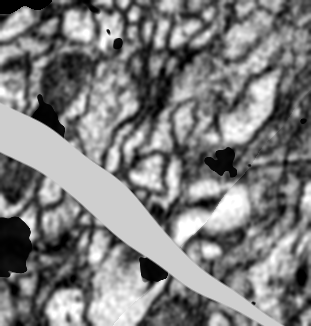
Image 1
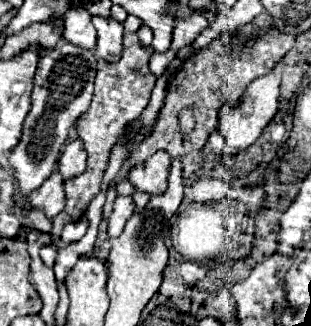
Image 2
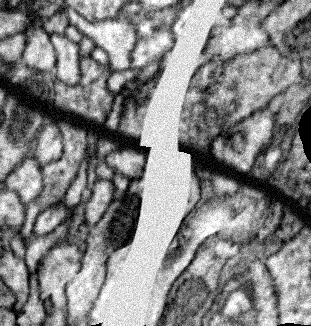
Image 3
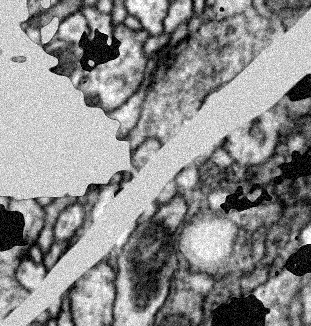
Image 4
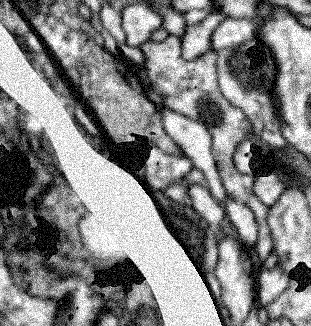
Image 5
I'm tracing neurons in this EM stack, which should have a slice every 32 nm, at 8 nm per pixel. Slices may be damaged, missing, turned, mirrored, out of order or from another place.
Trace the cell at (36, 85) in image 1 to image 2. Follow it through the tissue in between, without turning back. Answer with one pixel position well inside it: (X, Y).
(64, 83)

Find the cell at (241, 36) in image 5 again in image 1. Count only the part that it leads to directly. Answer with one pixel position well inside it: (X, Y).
(77, 20)

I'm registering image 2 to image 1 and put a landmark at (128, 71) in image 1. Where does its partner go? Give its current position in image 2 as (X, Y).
(131, 74)

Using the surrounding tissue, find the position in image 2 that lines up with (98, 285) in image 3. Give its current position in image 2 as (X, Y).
(101, 311)

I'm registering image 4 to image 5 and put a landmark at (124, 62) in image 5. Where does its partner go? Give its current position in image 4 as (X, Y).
(165, 49)

